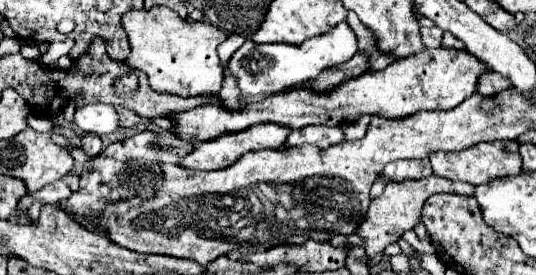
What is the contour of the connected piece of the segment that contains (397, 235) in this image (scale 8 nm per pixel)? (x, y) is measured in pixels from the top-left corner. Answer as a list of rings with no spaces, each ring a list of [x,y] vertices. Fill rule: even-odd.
[[[429,175],[425,179],[417,179],[417,181],[399,181],[399,183],[389,183],[383,191],[381,197],[373,199],[369,205],[369,215],[365,217],[361,229],[357,231],[357,235],[361,235],[367,243],[365,243],[365,251],[369,253],[369,257],[373,259],[377,253],[381,253],[389,243],[397,243],[405,231],[415,229],[415,225],[421,221],[421,211],[425,201],[435,195],[435,193],[457,193],[457,195],[465,195],[465,197],[473,197],[475,187],[471,183],[463,183],[463,181],[451,181],[445,177],[437,177],[437,175]]]

